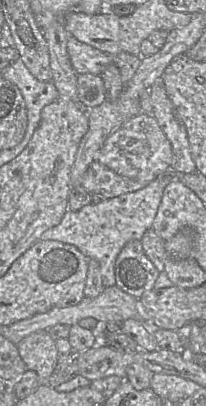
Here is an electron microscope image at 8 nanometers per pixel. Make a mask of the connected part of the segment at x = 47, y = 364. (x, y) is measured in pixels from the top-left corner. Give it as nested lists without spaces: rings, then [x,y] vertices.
[[[38,331],[22,339],[17,347],[27,370],[36,372],[40,383],[47,384],[60,355],[56,341],[47,331]]]

